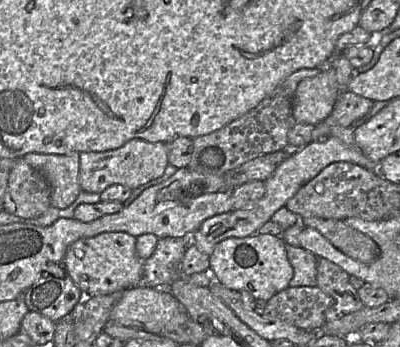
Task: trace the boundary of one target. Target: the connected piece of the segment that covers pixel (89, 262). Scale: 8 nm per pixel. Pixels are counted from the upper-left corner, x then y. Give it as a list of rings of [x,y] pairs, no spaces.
[[[105,232],[72,243],[63,260],[74,283],[85,295],[85,302],[91,297],[112,294],[140,286],[143,277],[142,260],[136,251],[136,237],[126,232]]]

